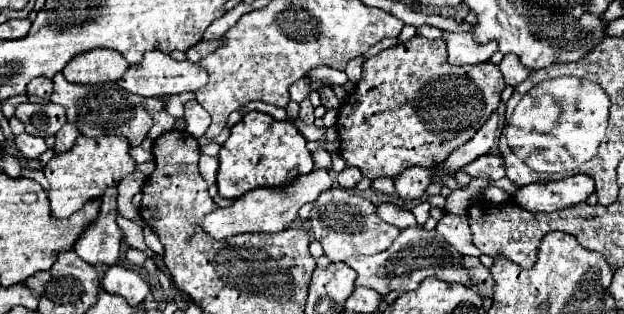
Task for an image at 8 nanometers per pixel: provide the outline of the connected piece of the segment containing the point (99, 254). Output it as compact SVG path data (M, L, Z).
M111 186L103 194L99 218L81 234L73 250L89 264L117 264L121 248L121 230L115 222L117 212L117 186Z

